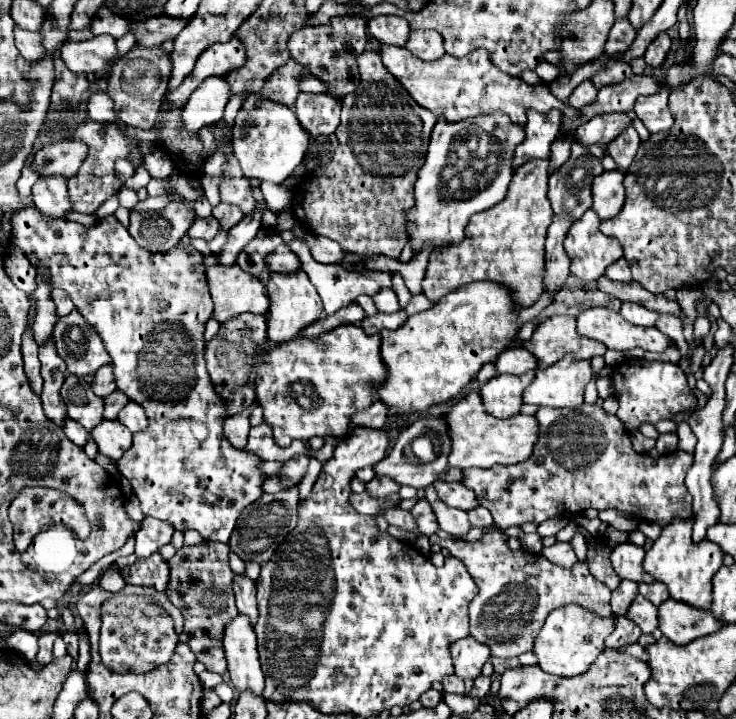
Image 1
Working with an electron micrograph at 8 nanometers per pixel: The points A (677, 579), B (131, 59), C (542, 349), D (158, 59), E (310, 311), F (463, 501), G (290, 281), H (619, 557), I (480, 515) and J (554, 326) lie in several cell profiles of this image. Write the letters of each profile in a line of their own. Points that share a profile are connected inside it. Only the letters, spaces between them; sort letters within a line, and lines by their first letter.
A
B D
C J
E G
F
H
I

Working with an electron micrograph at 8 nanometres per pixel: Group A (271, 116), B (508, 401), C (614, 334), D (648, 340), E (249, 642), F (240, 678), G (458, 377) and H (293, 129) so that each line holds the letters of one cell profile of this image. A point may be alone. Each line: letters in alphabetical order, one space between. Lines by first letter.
A H
B
C D
E F
G

